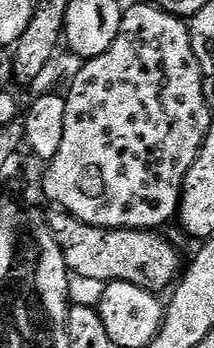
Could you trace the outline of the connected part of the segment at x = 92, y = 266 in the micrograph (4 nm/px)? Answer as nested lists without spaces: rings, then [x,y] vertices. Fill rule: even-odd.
[[[53,214],[57,215],[50,217],[48,230],[63,253],[63,261],[76,278],[78,275],[79,278],[90,279],[98,285],[127,281],[154,293],[161,293],[164,287],[172,288],[178,282],[183,271],[183,262],[177,256],[176,249],[156,230],[112,231],[87,225],[73,215]]]

